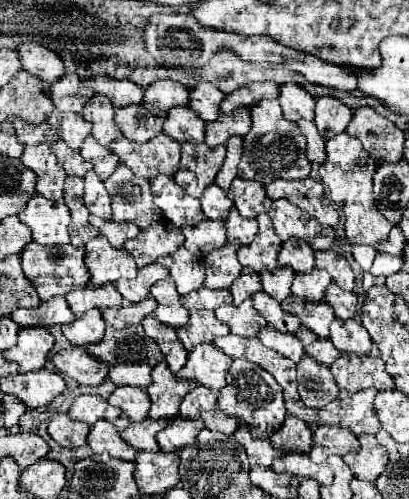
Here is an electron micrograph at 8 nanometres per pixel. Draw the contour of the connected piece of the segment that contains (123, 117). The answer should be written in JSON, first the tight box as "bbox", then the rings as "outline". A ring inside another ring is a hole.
{"bbox":[114,105,164,143],"outline":[[[144,105],[116,109],[114,121],[118,123],[122,135],[134,143],[148,143],[154,135],[162,133],[164,119],[146,111]]]}

